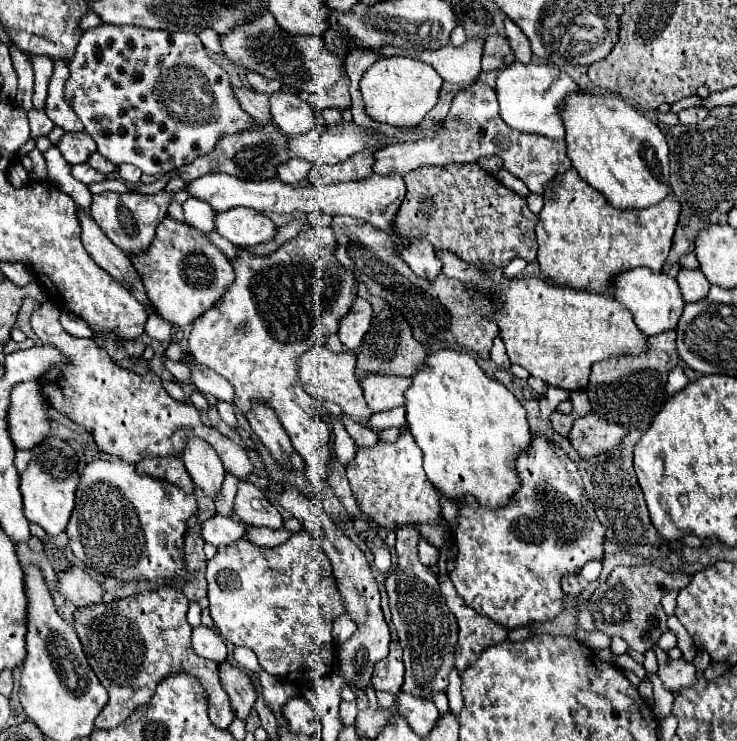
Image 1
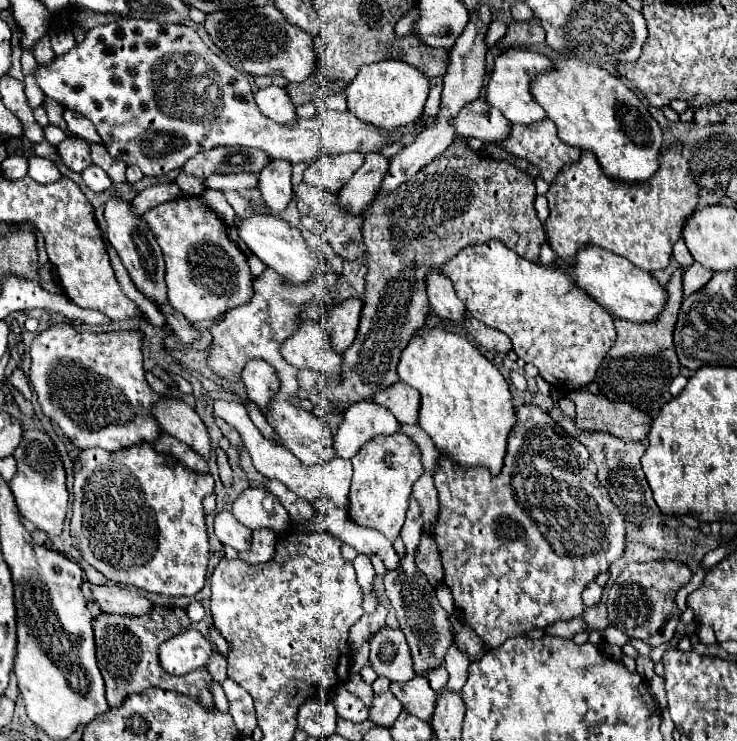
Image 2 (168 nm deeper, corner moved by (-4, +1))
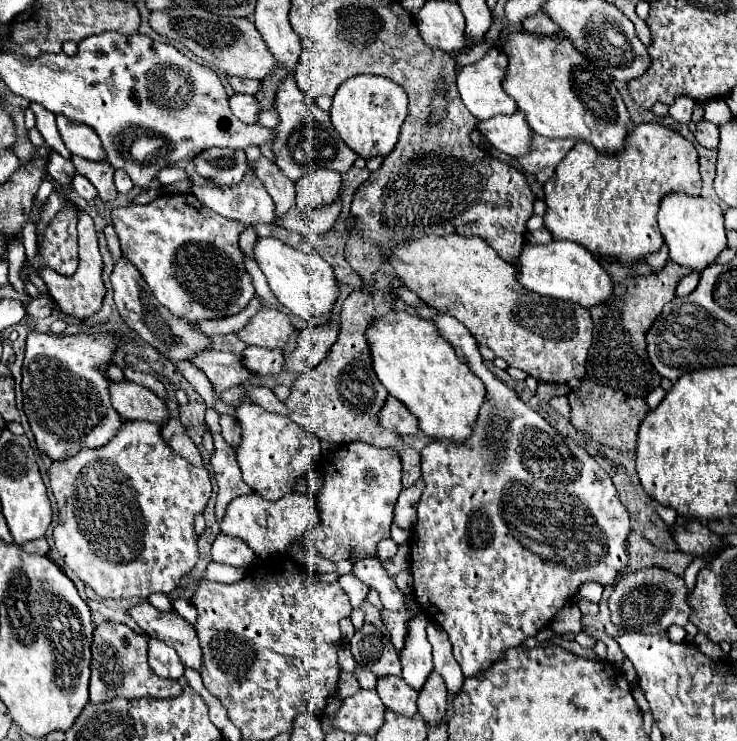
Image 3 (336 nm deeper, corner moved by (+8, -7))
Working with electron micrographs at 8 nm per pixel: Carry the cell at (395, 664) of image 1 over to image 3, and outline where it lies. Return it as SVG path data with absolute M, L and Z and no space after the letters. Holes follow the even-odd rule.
M364 624L364 628L354 634L350 648L356 662L374 672L378 678L402 676L398 652L394 650L392 642L372 624Z

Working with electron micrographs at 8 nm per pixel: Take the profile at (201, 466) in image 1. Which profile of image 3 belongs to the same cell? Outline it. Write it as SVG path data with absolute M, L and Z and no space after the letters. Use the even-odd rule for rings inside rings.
M112 382L110 386L112 406L124 420L146 420L154 424L168 424L172 418L164 400L160 400L148 388L134 382Z

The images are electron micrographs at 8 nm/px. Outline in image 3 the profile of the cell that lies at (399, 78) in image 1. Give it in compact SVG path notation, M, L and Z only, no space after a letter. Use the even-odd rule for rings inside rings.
M360 74L344 82L336 94L334 104L330 110L330 120L334 128L338 130L340 138L362 158L370 156L388 156L398 142L400 128L406 122L408 116L408 96L404 88L400 88L396 82L374 76L374 74Z

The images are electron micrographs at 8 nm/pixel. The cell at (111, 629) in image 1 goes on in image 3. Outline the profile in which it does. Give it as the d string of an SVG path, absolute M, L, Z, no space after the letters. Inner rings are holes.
M104 622L96 626L94 640L92 640L92 664L90 664L90 702L102 704L114 700L116 696L122 698L178 698L182 694L182 686L176 680L158 678L148 668L148 636L138 634L124 624Z

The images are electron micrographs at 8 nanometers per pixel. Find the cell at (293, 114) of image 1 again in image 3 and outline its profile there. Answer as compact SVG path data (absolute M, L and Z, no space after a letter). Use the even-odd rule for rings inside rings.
M234 94L230 98L230 108L234 112L236 118L240 118L246 124L256 124L258 122L258 114L260 114L260 104L254 96L246 96L246 94Z

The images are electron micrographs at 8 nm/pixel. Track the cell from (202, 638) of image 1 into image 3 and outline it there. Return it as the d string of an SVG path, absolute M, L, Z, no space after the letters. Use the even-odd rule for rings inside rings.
M150 638L150 648L148 648L148 664L152 672L160 678L172 678L178 680L184 674L184 664L180 662L176 650L162 640Z

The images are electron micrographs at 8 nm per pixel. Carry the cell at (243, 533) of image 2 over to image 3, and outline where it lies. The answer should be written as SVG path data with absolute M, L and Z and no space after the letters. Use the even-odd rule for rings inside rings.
M222 532L216 536L216 540L212 544L212 560L216 560L216 562L246 568L248 564L254 562L254 558L256 558L254 552L248 548L248 544L244 544L244 540L232 538Z

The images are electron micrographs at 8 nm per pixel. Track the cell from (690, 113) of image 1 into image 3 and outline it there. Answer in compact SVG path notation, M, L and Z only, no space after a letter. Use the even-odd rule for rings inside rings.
M698 122L696 132L694 132L698 144L702 144L704 148L718 148L718 126L710 124L710 122Z

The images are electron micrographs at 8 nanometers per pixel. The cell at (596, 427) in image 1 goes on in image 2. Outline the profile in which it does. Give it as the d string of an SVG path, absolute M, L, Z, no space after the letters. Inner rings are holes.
M586 388L572 390L568 394L568 398L576 404L576 426L580 430L602 430L602 432L610 432L622 440L644 440L650 432L652 416L648 416L648 412L640 412L640 408L632 408L632 404L608 400L602 394L588 392Z

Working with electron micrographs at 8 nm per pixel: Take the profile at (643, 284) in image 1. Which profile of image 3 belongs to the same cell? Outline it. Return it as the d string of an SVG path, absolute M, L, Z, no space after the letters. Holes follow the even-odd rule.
M554 240L550 244L538 244L538 246L524 244L518 260L518 272L520 272L520 282L532 292L538 292L542 296L550 296L556 300L568 300L582 308L606 304L614 296L614 290L612 290L614 280L608 276L602 264L584 246L576 242Z

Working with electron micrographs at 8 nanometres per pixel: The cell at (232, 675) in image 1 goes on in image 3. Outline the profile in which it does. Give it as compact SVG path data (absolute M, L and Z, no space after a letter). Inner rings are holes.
M136 604L128 608L130 618L136 620L136 624L150 636L156 636L170 644L184 666L192 670L200 670L202 666L202 648L198 644L196 630L180 618L174 610L172 612L160 612L152 604Z

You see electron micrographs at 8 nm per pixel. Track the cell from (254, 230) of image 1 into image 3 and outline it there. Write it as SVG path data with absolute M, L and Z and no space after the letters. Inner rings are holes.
M256 238L252 252L260 270L268 278L270 290L292 314L302 316L310 324L324 324L330 320L330 308L338 298L338 282L332 266L322 256L304 254L298 248L282 244L278 238Z

